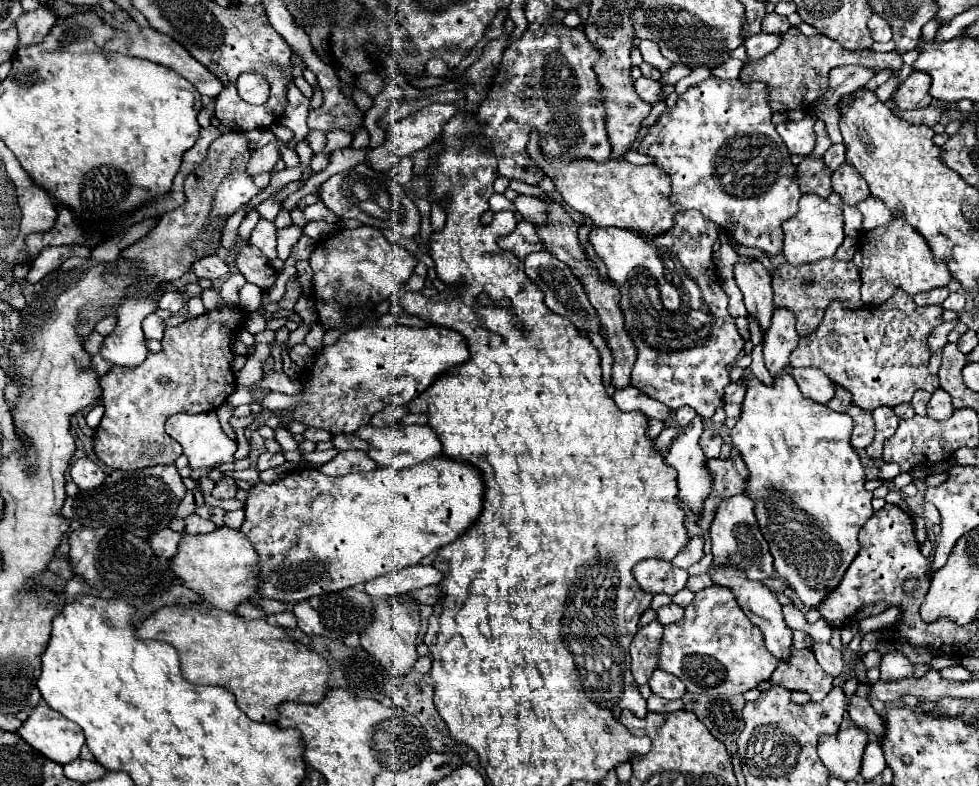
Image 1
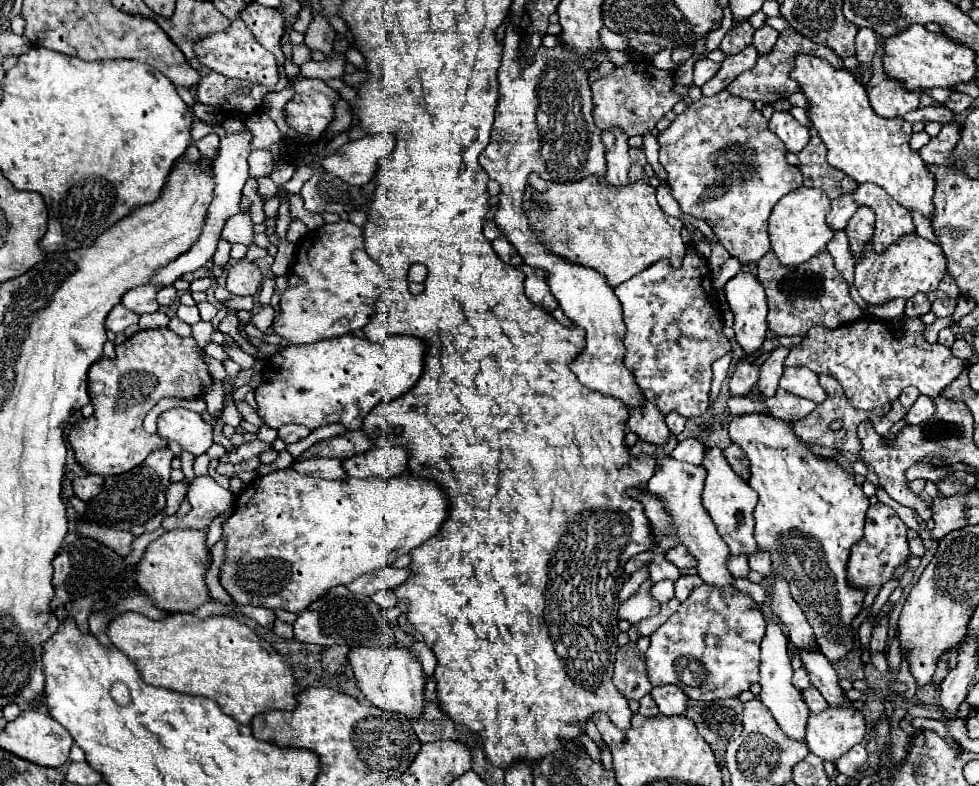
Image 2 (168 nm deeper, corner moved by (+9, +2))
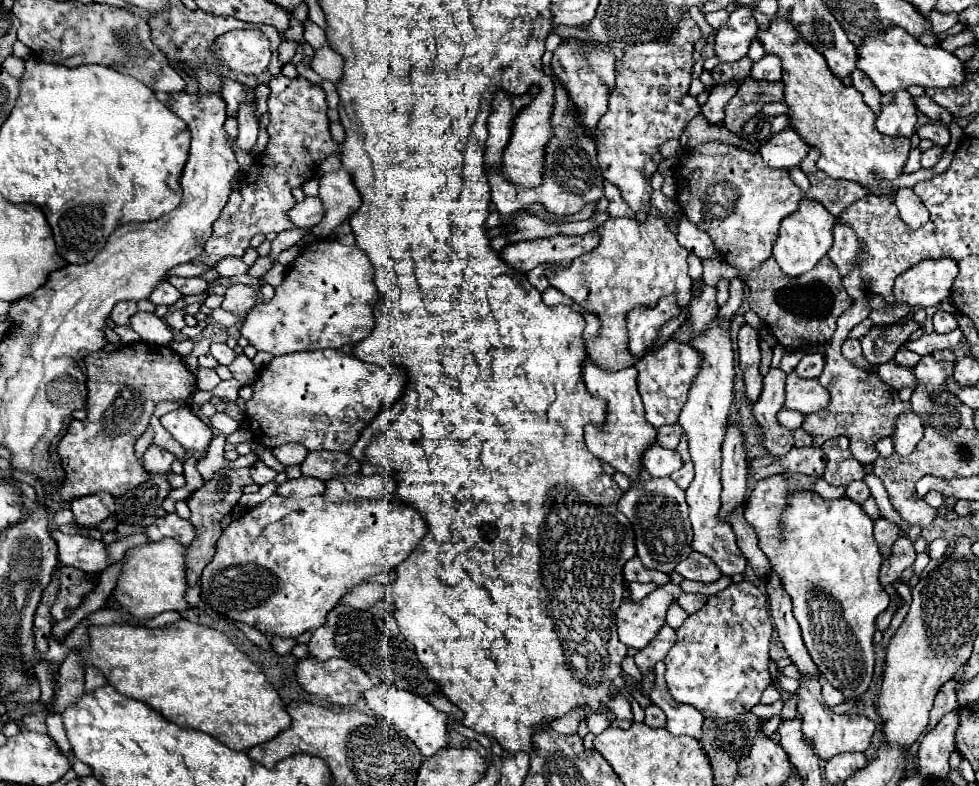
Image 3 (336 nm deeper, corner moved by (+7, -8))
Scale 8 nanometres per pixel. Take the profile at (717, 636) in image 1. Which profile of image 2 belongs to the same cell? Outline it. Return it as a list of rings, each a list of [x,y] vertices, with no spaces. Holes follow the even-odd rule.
[[[702,584],[652,636],[646,652],[648,678],[654,686],[674,684],[688,698],[712,702],[740,696],[760,680],[760,642],[766,620],[760,606],[744,592]]]

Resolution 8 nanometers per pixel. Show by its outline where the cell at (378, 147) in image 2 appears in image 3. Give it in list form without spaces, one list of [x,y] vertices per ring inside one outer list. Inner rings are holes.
[[[344,168],[326,172],[320,178],[320,198],[326,208],[324,220],[312,228],[312,234],[328,236],[338,224],[348,220],[362,204],[362,196],[352,182],[352,174]]]

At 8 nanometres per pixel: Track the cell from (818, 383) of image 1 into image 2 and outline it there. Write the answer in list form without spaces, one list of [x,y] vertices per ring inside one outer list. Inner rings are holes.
[[[804,366],[786,368],[780,378],[780,388],[794,394],[794,396],[812,400],[816,404],[826,400],[826,392],[818,384],[818,374],[812,372],[810,368],[804,368]]]

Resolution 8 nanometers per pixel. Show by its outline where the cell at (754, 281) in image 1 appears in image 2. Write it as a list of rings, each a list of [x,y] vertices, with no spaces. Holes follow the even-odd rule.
[[[738,272],[726,284],[726,298],[734,314],[734,338],[746,354],[756,352],[766,340],[766,296],[756,276]]]

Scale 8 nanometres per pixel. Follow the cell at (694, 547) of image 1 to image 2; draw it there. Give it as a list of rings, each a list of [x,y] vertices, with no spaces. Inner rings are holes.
[[[676,546],[676,548],[672,548],[672,550],[668,550],[666,552],[666,560],[670,560],[672,564],[676,564],[680,570],[682,568],[696,568],[696,560],[694,560],[694,556],[688,552],[688,548],[684,548],[684,546]]]

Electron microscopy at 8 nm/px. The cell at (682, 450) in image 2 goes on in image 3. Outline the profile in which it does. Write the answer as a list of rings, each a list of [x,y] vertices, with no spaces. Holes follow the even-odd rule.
[[[684,462],[684,466],[680,470],[676,470],[670,478],[678,484],[680,490],[686,490],[688,484],[692,482],[692,478],[694,478],[694,466],[692,466],[692,462]]]

